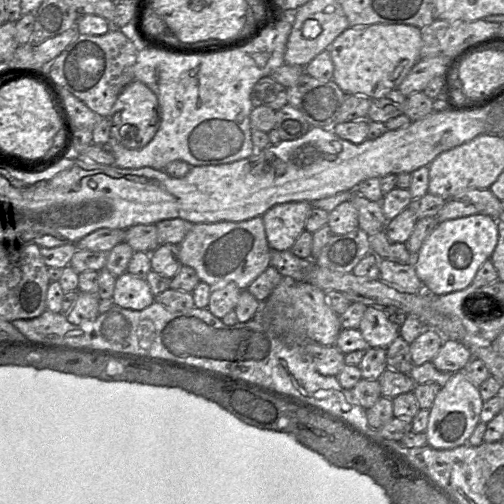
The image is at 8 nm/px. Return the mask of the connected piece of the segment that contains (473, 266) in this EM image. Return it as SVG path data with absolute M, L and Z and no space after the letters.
M481 213L438 223L413 257L424 292L443 295L471 286L478 269L490 259L498 237L497 220Z

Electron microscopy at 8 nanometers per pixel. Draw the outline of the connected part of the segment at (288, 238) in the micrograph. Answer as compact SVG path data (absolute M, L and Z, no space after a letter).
M288 202L269 209L262 219L270 249L290 250L305 230L311 209L309 202Z

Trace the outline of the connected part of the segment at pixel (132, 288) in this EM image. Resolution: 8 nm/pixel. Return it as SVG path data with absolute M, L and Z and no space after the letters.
M127 271L116 278L112 296L114 304L132 310L142 310L151 305L154 294L145 279L141 279Z

